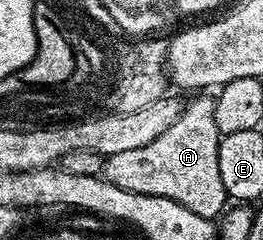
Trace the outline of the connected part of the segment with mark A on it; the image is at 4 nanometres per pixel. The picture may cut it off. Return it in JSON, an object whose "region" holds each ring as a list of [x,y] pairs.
{"region":[[[214,98],[195,99],[184,106],[181,117],[177,117],[157,141],[149,141],[149,145],[141,145],[141,149],[106,156],[105,178],[121,189],[169,197],[201,217],[215,219],[224,214],[229,203],[225,185],[221,185],[221,169],[217,165],[220,138]]]}

